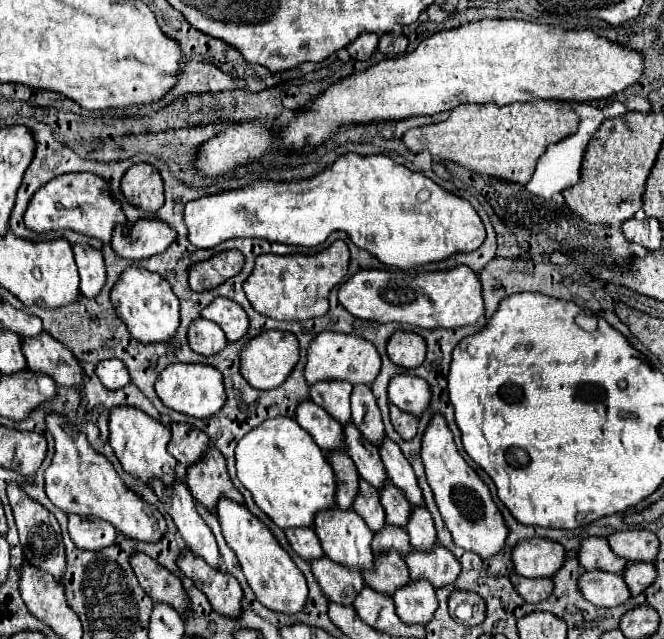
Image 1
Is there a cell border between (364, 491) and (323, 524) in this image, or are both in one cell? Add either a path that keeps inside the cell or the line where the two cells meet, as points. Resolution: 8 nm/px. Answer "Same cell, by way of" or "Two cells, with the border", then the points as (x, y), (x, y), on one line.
Two cells, with the border (353, 508), (374, 532)

